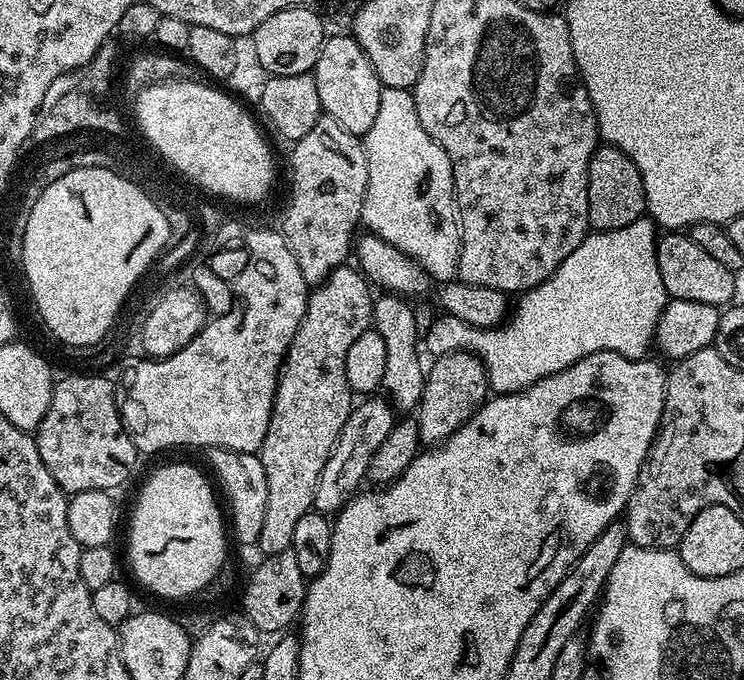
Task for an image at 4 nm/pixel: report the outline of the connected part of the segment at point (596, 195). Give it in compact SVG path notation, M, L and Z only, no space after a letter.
M599 145L591 156L588 167L588 223L597 232L618 230L643 217L646 212L646 194L642 174L632 158L613 147Z

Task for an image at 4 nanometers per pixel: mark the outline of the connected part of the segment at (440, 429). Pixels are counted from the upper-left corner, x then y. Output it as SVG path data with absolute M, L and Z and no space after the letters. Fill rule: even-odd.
M451 352L435 357L431 362L432 368L430 364L424 377L422 398L414 416L419 443L424 446L435 446L453 436L490 396L484 364L473 352Z

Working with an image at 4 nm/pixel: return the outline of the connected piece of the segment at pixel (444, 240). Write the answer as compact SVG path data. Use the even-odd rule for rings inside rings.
M381 87L378 115L362 143L368 163L368 185L364 199L362 224L371 235L382 238L402 254L424 267L433 281L452 282L457 279L456 267L460 257L460 222L456 210L456 187L450 158L418 122L418 106L414 106L411 91L406 88Z

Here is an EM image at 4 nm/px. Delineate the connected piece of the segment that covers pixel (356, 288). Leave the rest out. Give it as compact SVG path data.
M351 267L336 268L321 284L309 291L306 314L298 326L298 334L294 334L290 342L288 353L284 356L284 365L280 368L270 426L266 426L266 438L258 453L262 470L266 470L266 515L262 518L258 541L258 548L261 548L264 556L273 556L291 549L294 526L301 520L302 514L313 511L318 474L322 474L322 466L326 466L332 448L338 442L338 434L342 426L346 426L346 418L350 418L350 410L354 406L354 393L350 382L346 382L346 350L350 350L358 334L369 331L374 292L369 281L355 267Z

